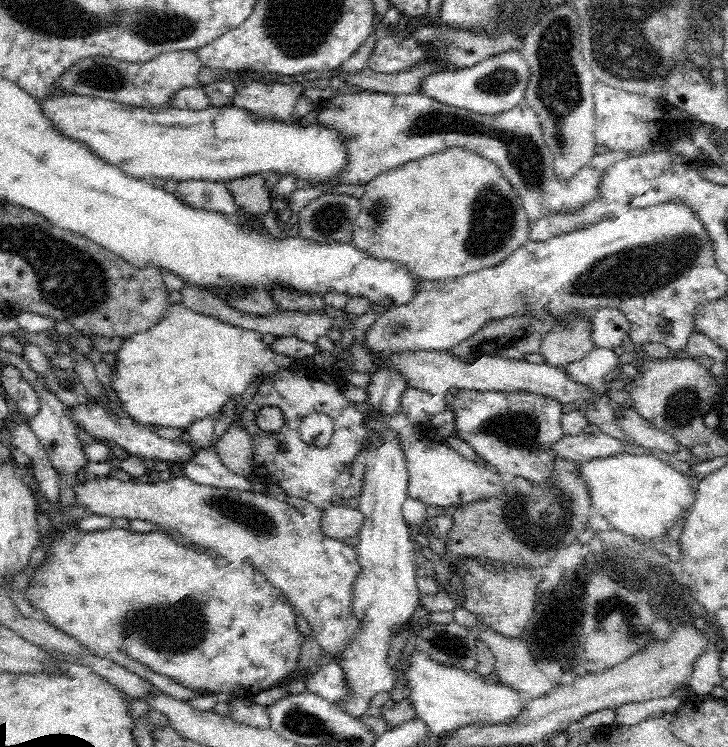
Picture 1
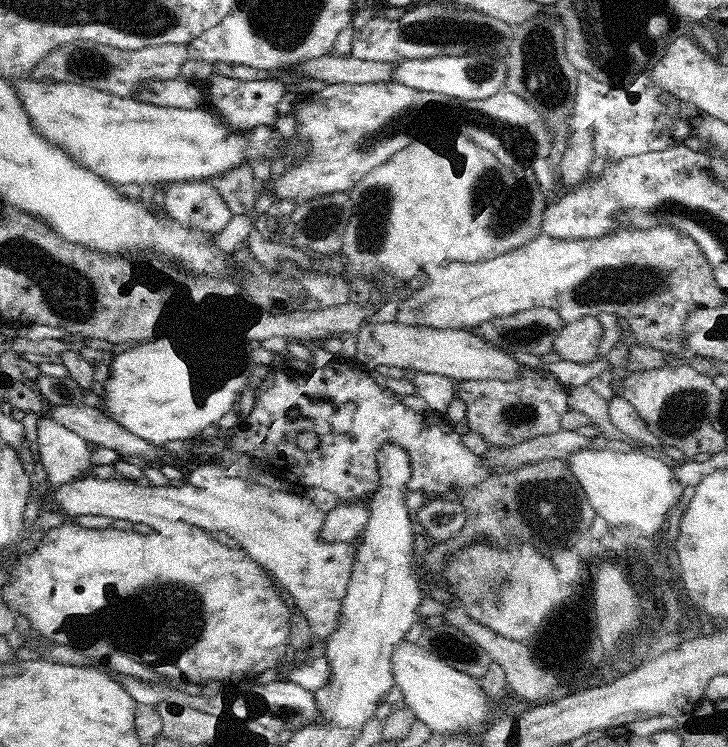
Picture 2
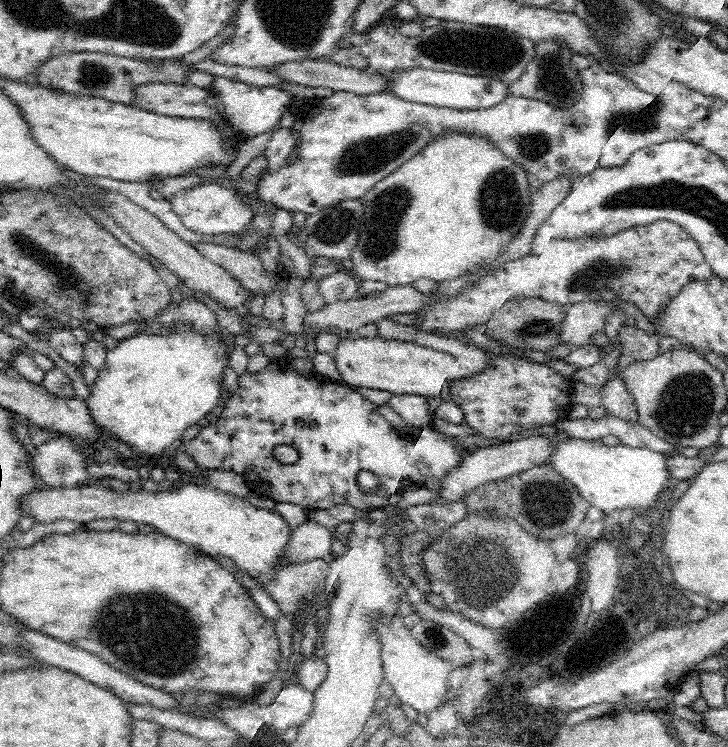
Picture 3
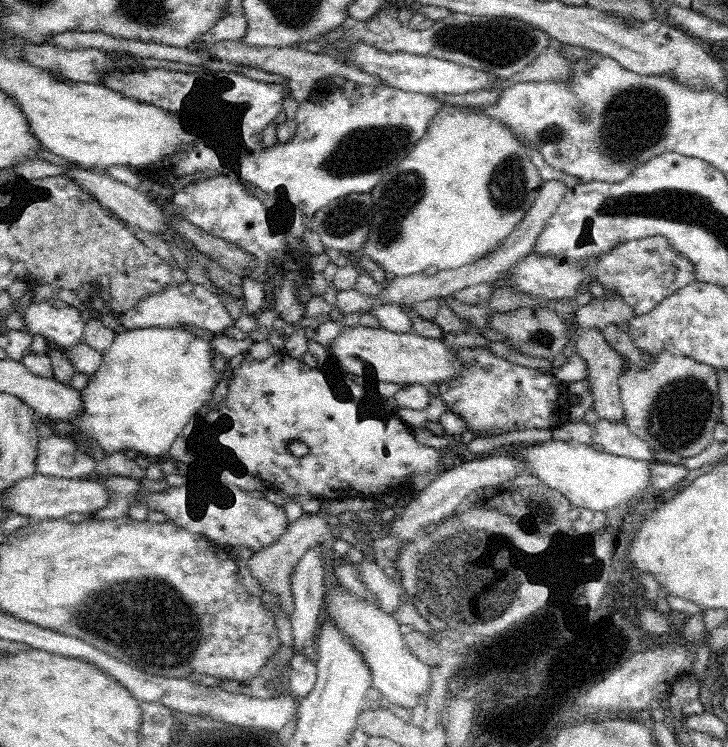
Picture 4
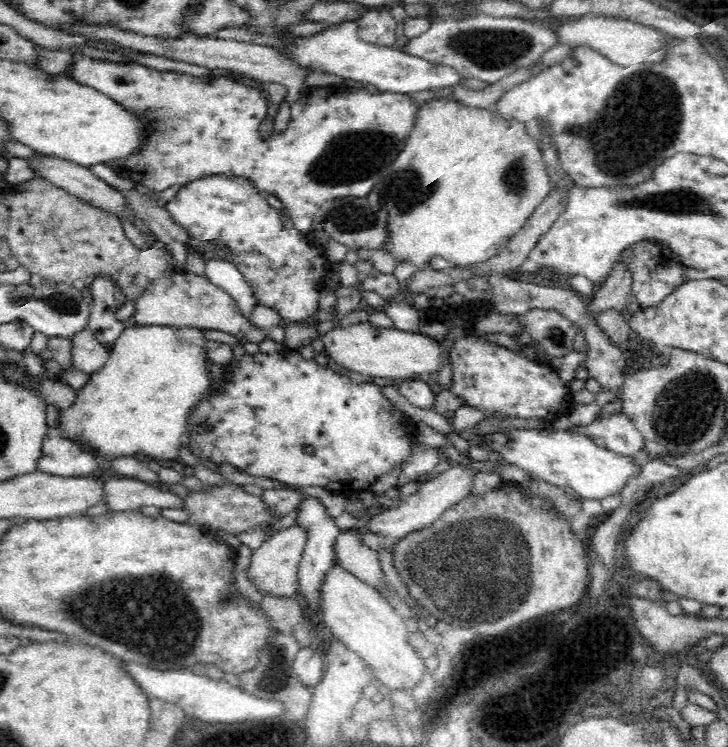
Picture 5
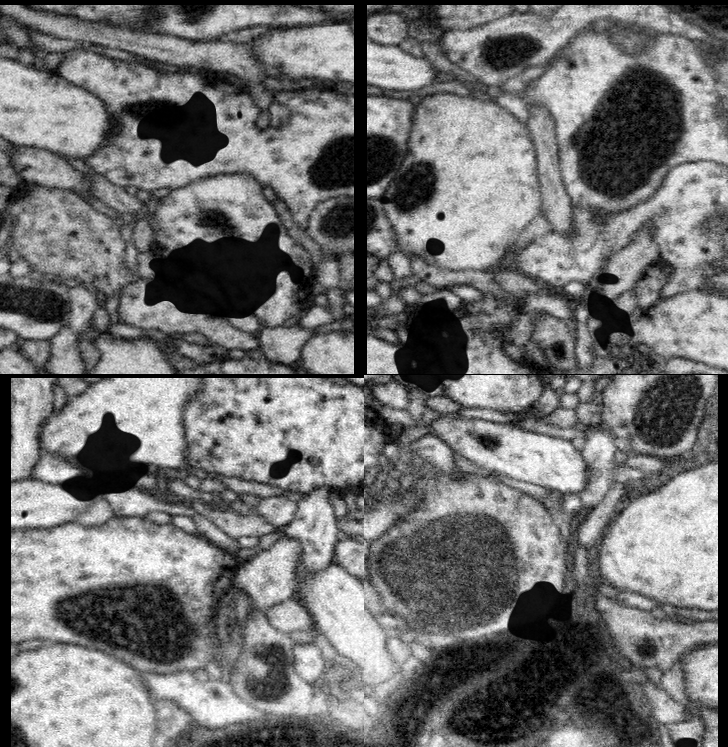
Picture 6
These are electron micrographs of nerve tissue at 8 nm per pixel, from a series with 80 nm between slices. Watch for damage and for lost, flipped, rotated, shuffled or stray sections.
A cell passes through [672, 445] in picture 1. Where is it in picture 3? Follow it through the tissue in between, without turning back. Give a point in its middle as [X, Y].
[616, 399]

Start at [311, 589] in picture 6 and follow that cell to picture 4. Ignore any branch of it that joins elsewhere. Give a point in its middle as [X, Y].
[396, 671]

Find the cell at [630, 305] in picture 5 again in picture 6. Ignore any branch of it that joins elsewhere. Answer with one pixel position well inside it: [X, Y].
[626, 269]

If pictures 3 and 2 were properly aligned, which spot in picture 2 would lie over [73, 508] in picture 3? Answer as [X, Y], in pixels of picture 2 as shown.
[70, 502]

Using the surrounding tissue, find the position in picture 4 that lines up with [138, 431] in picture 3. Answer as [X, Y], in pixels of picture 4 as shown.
[144, 422]

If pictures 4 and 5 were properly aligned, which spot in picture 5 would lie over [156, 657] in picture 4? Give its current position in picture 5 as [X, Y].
[163, 654]

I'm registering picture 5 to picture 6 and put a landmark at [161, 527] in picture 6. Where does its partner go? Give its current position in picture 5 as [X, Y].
[158, 520]

